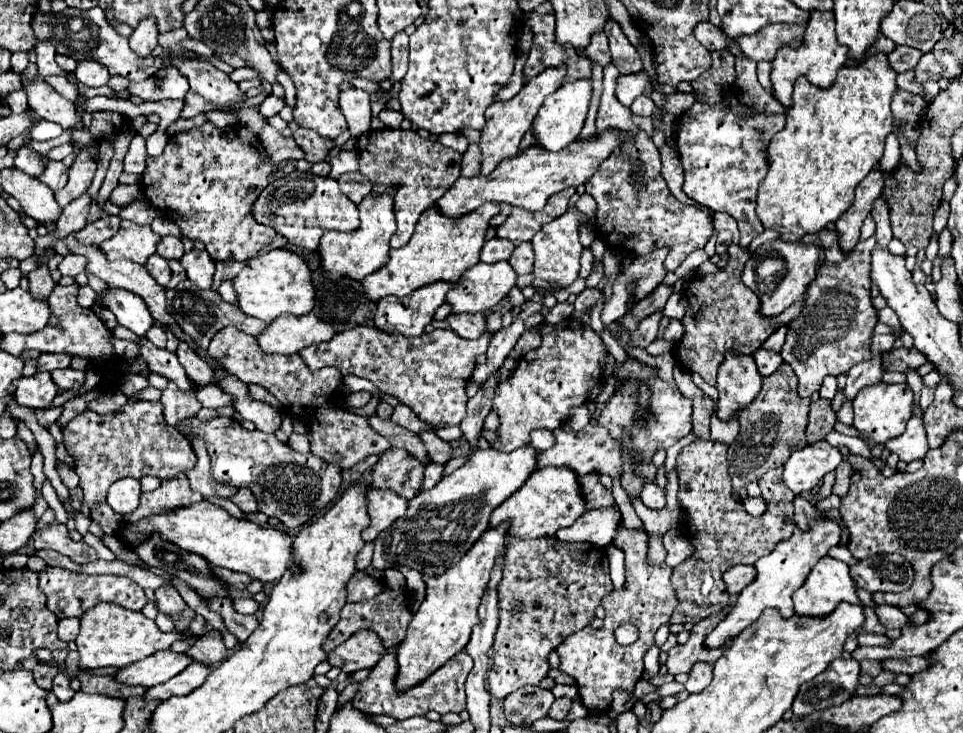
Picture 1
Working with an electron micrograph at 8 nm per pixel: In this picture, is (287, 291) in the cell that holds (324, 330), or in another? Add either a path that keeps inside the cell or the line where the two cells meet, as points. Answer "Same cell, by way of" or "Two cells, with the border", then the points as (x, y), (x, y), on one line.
Two cells, with the border (267, 325), (282, 314), (304, 316), (304, 314), (309, 314), (312, 311)

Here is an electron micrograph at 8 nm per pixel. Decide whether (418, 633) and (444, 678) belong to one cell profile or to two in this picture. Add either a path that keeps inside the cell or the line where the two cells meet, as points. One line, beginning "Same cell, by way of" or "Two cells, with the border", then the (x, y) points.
Two cells, with the border (406, 691), (414, 686), (418, 686), (418, 684), (422, 684), (426, 678), (436, 673), (438, 668), (447, 664), (458, 652), (465, 651)

